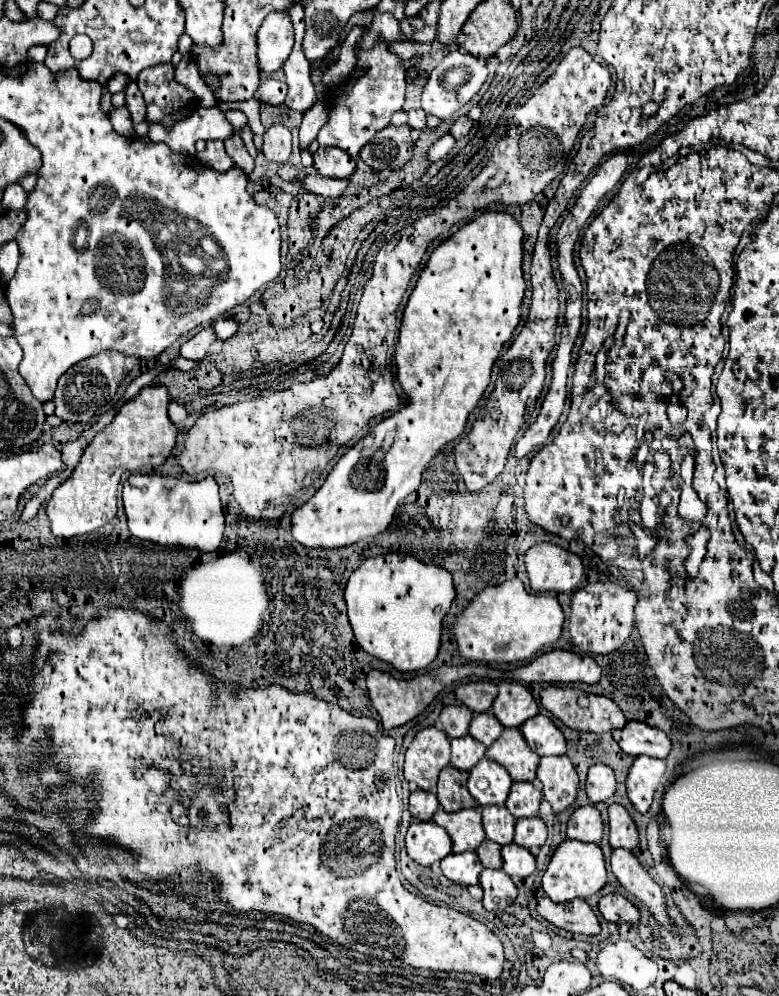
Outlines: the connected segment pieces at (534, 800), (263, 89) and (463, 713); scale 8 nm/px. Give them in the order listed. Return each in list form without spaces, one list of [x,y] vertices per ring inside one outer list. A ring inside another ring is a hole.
[[[512,783],[506,807],[516,819],[536,817],[540,801],[542,801],[542,793],[532,783]]]
[[[270,77],[260,83],[254,98],[260,103],[274,103],[275,106],[279,106],[284,103],[287,90],[288,86],[284,81]]]
[[[448,705],[440,713],[440,727],[450,739],[462,737],[468,733],[472,717],[474,717],[474,711],[468,709],[466,705]]]

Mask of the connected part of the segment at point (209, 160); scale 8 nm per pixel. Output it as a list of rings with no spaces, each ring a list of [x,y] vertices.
[[[208,141],[206,143],[206,149],[202,153],[196,155],[200,159],[200,163],[208,169],[214,169],[214,171],[228,171],[234,167],[232,159],[224,153],[224,143],[222,141]]]

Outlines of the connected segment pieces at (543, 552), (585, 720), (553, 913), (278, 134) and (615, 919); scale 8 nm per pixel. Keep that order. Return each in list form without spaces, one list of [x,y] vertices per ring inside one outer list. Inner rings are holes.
[[[536,543],[524,561],[530,587],[540,593],[574,591],[584,573],[580,557],[554,543]]]
[[[548,685],[540,689],[540,703],[546,711],[556,715],[564,725],[568,725],[574,731],[590,731],[590,733],[610,733],[614,729],[624,729],[626,717],[622,709],[608,697],[604,695],[594,695],[594,693],[584,693],[574,687],[554,687]]]
[[[542,897],[538,901],[538,915],[570,933],[580,933],[580,935],[600,933],[600,923],[584,899],[572,899],[556,905],[548,897]]]
[[[272,125],[264,133],[264,149],[268,161],[288,161],[292,151],[292,139],[290,131],[284,125]]]
[[[618,893],[602,897],[598,903],[598,909],[608,923],[630,923],[630,925],[634,925],[640,919],[640,911],[628,899],[624,899]]]

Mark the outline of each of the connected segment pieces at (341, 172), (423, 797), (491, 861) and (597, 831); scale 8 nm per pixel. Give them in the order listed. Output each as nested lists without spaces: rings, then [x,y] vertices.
[[[320,147],[316,153],[312,153],[314,159],[314,169],[322,177],[350,177],[356,169],[354,159],[334,147]]]
[[[416,789],[414,793],[410,793],[410,813],[416,819],[430,821],[436,809],[438,809],[438,799],[434,793],[422,791],[422,789]]]
[[[486,839],[478,849],[478,857],[482,861],[484,867],[490,867],[490,869],[500,869],[502,867],[502,855],[500,855],[500,845],[498,843],[492,843],[490,839]]]
[[[594,805],[578,807],[568,821],[566,833],[568,833],[568,839],[576,839],[582,843],[600,843],[604,825],[602,825],[602,817],[594,809]]]

